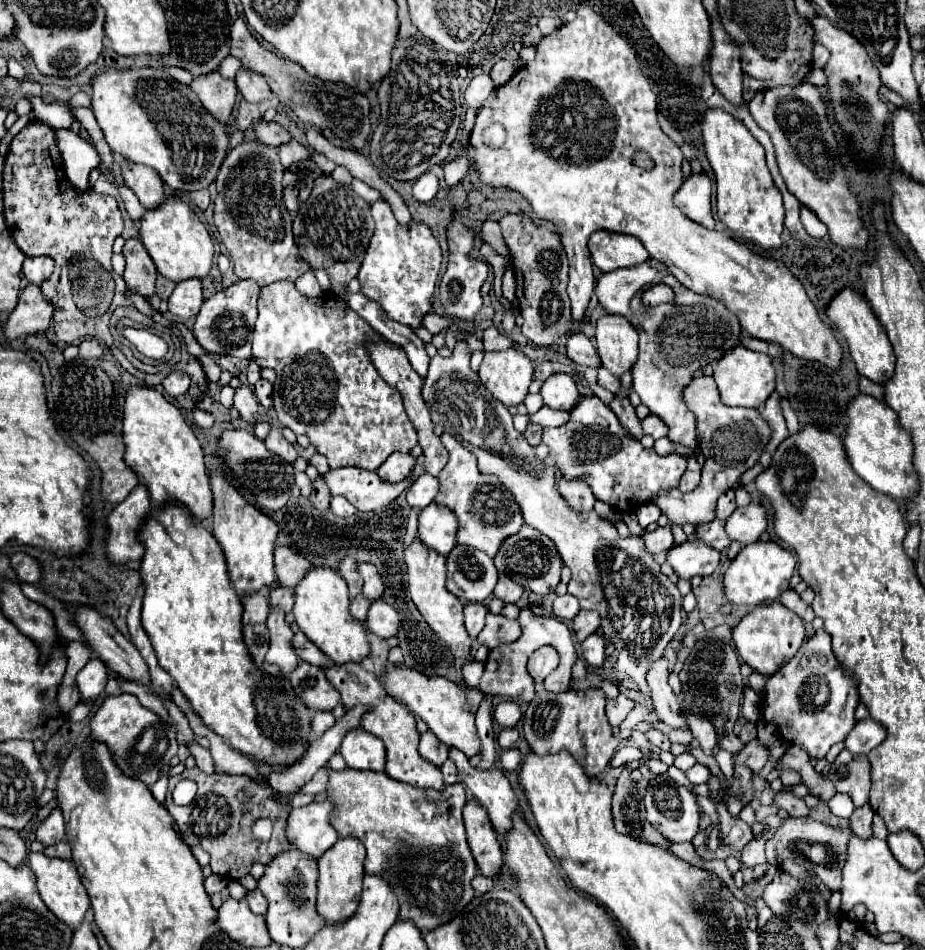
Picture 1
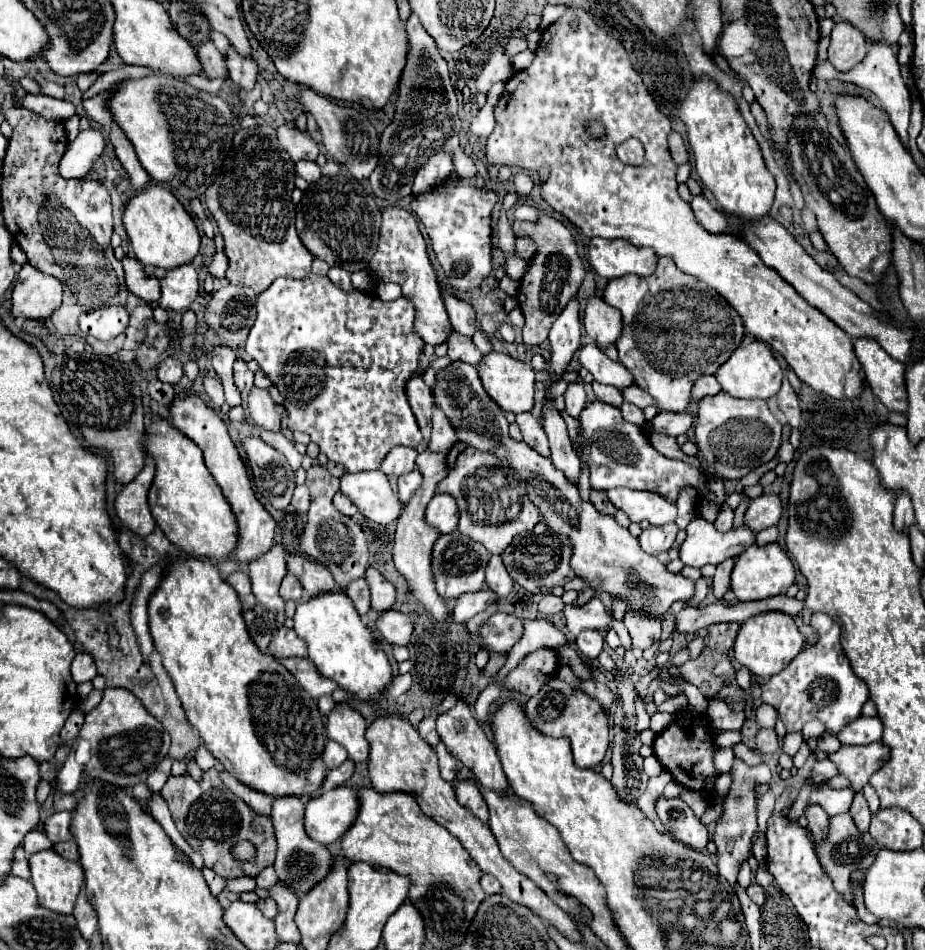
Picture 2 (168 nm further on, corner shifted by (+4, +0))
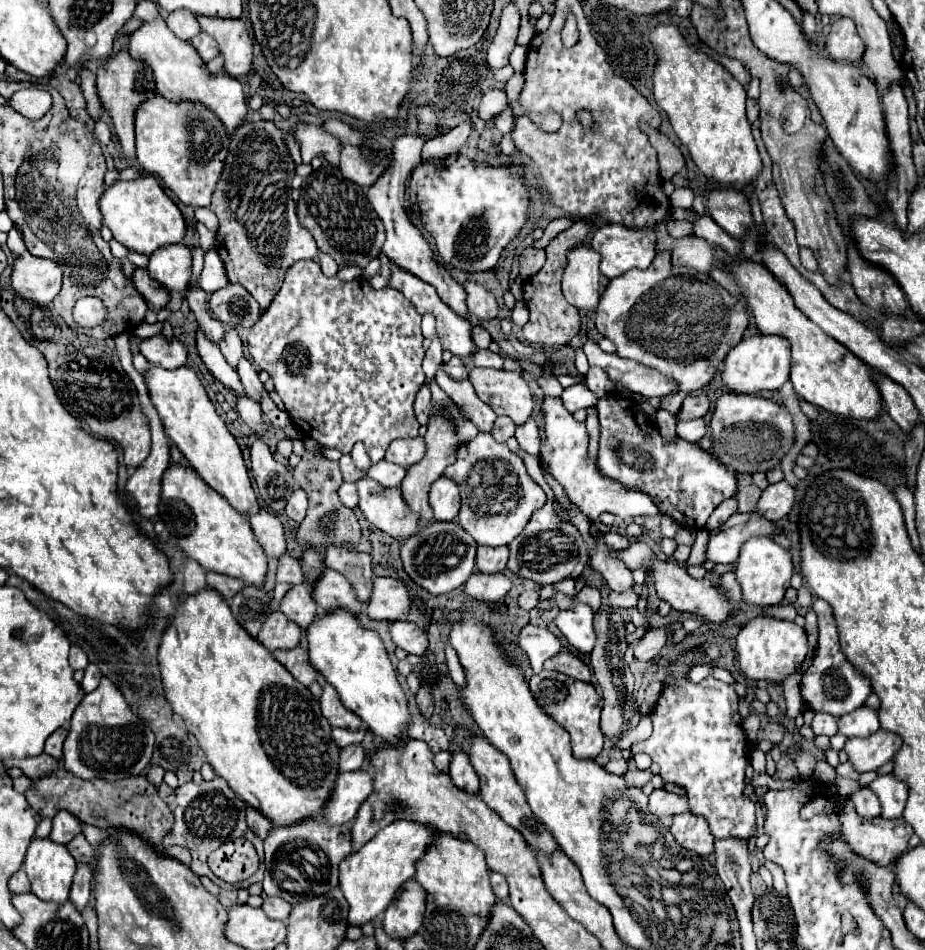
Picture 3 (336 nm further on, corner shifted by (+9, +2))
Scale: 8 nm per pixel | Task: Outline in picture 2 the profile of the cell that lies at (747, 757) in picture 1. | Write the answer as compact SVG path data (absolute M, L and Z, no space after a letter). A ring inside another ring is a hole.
M762 728L758 734L756 734L756 748L762 752L762 754L774 754L780 750L780 744L778 744L778 736L776 736L776 730L774 728Z

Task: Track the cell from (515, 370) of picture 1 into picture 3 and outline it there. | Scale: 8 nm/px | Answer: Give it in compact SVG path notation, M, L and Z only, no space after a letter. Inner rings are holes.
M473 368L469 380L477 396L493 408L497 416L505 414L515 424L523 424L533 410L533 396L521 372L497 368Z

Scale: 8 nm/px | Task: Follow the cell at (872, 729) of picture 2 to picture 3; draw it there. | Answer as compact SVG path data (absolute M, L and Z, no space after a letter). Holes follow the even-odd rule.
M861 706L851 714L845 714L839 718L839 734L847 738L867 738L877 730L879 730L877 712L867 706Z

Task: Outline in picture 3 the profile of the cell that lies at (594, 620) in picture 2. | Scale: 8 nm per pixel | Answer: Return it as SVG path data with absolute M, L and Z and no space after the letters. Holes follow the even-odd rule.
M627 590L627 592L609 592L607 596L607 606L609 608L615 608L615 610L625 610L625 608L631 608L637 604L637 592L633 590Z

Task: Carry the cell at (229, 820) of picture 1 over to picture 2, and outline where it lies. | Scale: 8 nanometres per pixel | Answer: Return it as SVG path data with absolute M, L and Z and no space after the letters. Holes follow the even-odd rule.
M220 766L210 768L204 772L202 782L192 780L190 776L170 776L164 788L160 790L160 796L166 800L174 824L178 832L184 836L184 840L202 854L204 866L212 868L222 878L240 878L240 876L252 876L256 878L266 866L274 864L274 852L276 852L276 838L272 830L272 818L258 816L252 812L238 796L234 796L220 780ZM240 840L248 840L256 848L256 858L250 862L240 862L230 856L230 848L236 846Z

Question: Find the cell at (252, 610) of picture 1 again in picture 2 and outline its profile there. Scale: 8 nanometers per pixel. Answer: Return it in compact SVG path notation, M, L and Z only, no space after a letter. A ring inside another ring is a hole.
M232 572L226 576L226 582L238 592L238 598L242 602L242 610L250 610L256 604L256 598L252 594L250 576L246 572Z

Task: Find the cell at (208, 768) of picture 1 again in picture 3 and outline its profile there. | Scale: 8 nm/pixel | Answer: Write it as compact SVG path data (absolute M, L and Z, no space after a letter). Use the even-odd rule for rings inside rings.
M247 806L247 822L249 822L249 828L259 836L259 838L265 838L271 830L271 820L267 816L263 816L263 812L259 812L257 808L251 808Z

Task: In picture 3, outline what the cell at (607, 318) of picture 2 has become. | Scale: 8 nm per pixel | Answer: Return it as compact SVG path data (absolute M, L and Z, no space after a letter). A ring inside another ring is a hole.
M583 244L573 248L561 282L567 302L575 308L595 312L599 306L599 276L599 256Z

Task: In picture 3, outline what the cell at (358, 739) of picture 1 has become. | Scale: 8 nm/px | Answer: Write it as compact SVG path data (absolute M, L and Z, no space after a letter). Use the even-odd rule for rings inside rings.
M327 684L323 688L323 696L321 696L319 702L321 702L323 716L329 720L329 724L333 728L347 728L351 732L357 732L361 728L361 724L363 724L361 718L341 704L339 694L331 684Z

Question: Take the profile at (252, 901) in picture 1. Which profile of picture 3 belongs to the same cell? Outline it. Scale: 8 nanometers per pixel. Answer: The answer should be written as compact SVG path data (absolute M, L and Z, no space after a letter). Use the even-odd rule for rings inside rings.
M267 896L265 902L263 902L263 906L261 906L261 910L271 920L285 920L289 916L289 912L291 912L291 904L285 902L283 898L277 898L277 896L271 898L271 896Z

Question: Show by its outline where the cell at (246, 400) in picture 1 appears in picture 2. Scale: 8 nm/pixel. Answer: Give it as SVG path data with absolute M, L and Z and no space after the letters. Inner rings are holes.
M236 358L234 362L234 382L242 394L250 392L254 386L254 372L248 368L248 364L242 358Z

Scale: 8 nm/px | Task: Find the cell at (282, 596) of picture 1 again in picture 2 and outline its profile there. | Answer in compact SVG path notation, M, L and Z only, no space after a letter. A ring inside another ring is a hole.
M290 572L284 576L282 580L282 586L280 586L280 596L284 600L296 600L300 602L304 592L302 592L302 584L298 584L298 578L296 576L290 576Z

